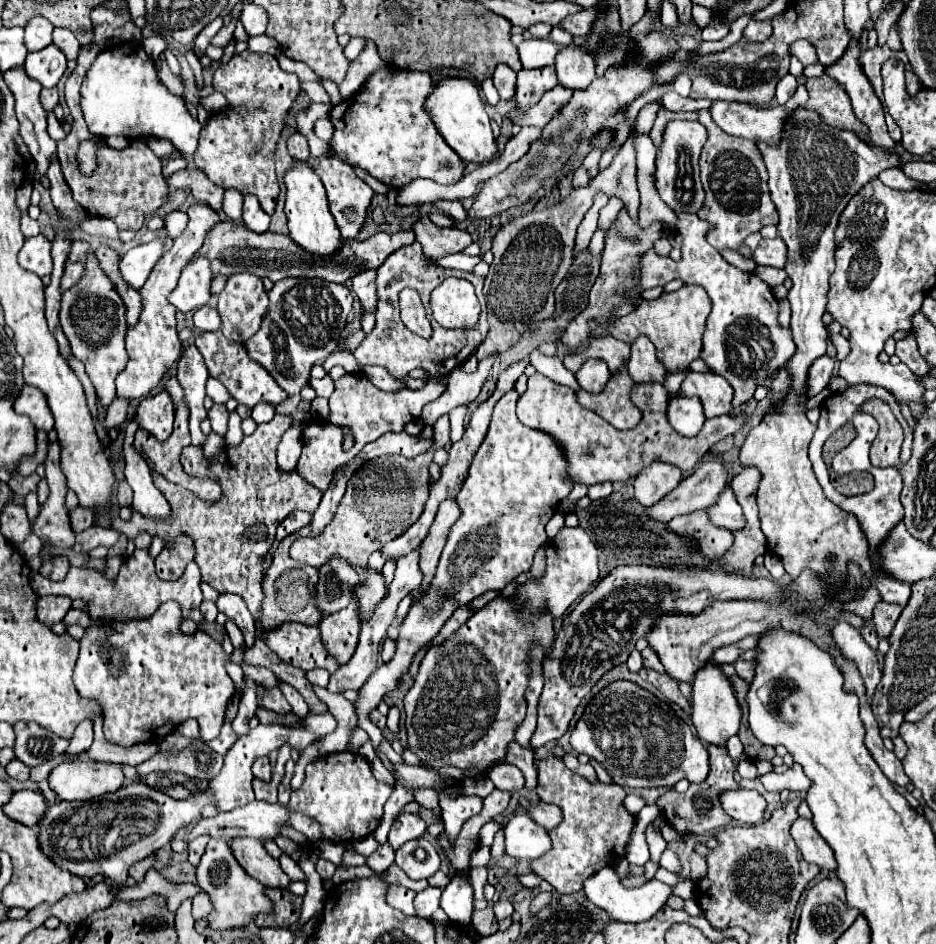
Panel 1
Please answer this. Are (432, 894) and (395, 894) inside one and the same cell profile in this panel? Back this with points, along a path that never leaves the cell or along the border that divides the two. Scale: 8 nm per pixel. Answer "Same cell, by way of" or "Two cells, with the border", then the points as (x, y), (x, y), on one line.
Two cells, with the border (415, 916), (413, 902), (417, 893)

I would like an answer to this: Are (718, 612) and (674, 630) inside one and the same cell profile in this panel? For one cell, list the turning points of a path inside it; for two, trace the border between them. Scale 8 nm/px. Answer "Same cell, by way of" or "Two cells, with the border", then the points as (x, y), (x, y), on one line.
Same cell, by way of (694, 625)

